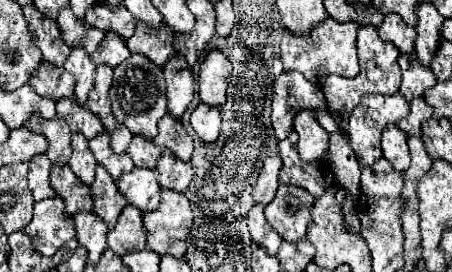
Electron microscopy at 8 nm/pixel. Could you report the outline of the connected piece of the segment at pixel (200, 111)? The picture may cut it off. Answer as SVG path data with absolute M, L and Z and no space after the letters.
M200 103L190 115L190 125L204 143L214 143L220 133L220 111Z

